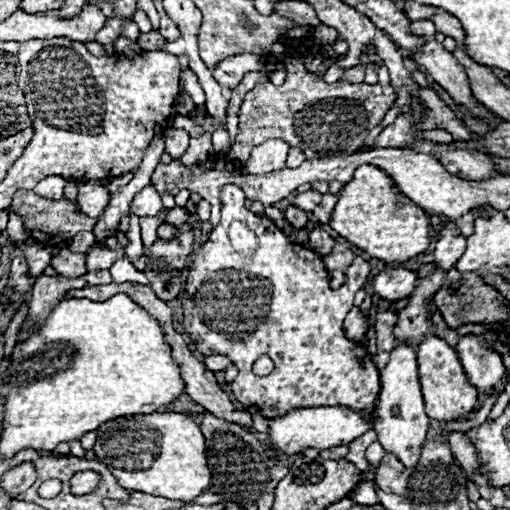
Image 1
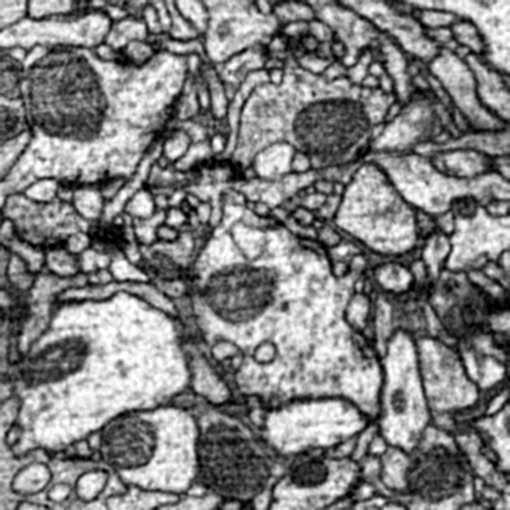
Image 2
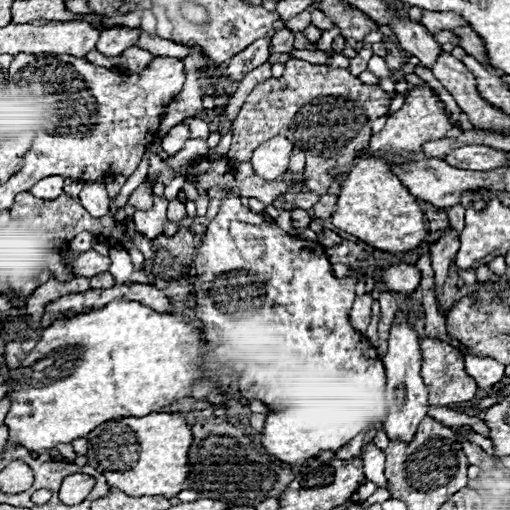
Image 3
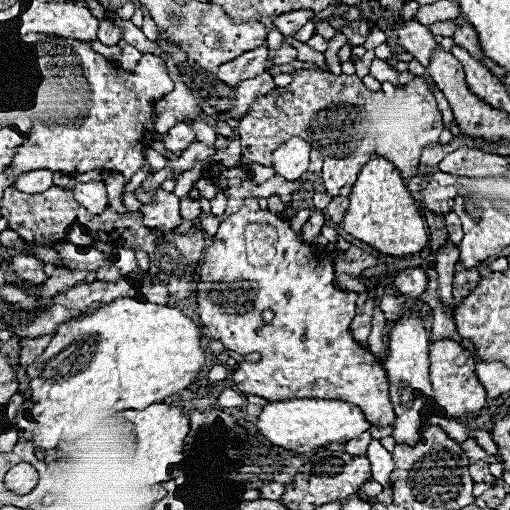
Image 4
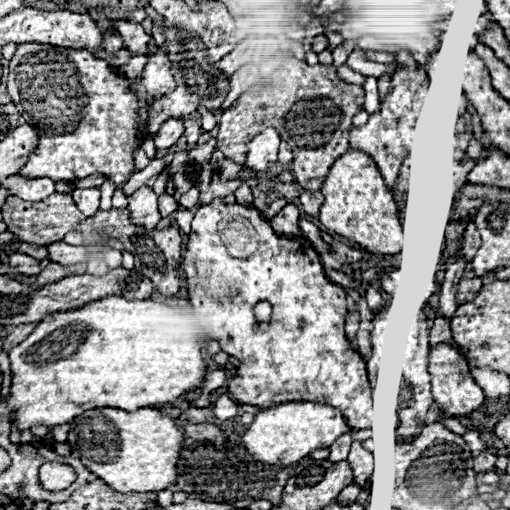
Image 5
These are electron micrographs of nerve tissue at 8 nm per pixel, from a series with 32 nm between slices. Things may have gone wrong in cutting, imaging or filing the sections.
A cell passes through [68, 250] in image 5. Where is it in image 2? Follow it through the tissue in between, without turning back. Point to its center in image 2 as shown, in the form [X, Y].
[91, 260]

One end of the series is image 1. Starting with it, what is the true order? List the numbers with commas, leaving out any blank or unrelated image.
1, 2, 3, 4, 5

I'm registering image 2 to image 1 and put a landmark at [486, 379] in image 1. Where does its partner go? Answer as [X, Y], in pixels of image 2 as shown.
[486, 377]

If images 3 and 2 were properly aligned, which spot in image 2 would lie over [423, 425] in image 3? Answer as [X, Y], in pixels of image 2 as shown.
[425, 432]

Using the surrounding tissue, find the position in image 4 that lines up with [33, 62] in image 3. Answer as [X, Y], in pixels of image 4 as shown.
[40, 41]

